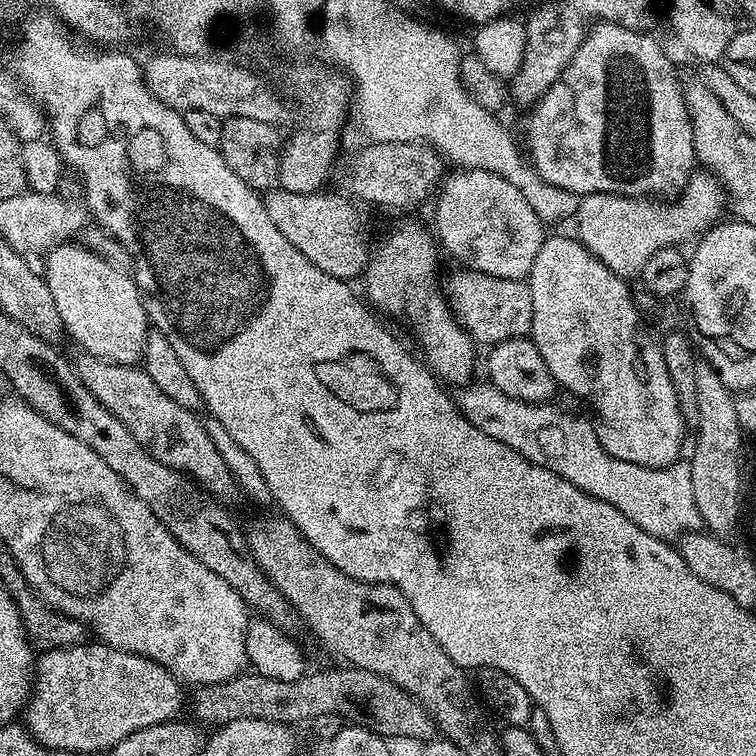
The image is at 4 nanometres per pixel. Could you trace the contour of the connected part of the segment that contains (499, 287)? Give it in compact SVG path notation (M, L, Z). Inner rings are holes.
M466 267L456 271L460 272L454 273L449 280L446 280L446 295L456 319L472 335L477 345L491 346L507 340L523 340L531 333L534 322L534 298L530 298L530 286L524 280L494 278Z

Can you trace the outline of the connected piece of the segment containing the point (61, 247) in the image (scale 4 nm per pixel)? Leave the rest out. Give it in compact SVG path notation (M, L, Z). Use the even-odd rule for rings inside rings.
M76 242L57 244L47 253L42 275L48 281L54 306L62 314L65 333L81 344L83 351L115 364L139 365L144 358L150 331L144 297L135 279L127 272L114 270L110 262L98 258Z

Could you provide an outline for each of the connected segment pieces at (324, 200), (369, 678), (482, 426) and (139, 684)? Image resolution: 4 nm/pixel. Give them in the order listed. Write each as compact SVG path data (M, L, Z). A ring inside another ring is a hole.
M276 186L263 197L263 201L266 214L270 214L270 222L274 222L278 231L295 248L302 250L318 270L326 270L326 274L334 274L334 278L339 280L355 281L355 276L356 279L363 277L370 259L364 220L355 208L357 205L347 195L324 195L323 191L298 194Z
M351 666L340 667L344 668L332 668L329 672L309 671L305 676L294 682L278 682L275 678L241 674L235 676L233 680L227 680L221 684L205 684L197 691L200 693L196 696L197 718L195 717L195 719L201 725L212 724L211 726L221 726L234 722L235 719L265 719L266 722L299 726L298 724L307 725L311 720L319 718L322 714L338 714L343 716L345 721L369 728L370 731L374 731L385 738L398 735L427 742L437 735L438 729L431 714L413 696L406 694L406 690L394 686L394 682L390 682L370 670Z
M469 382L463 385L457 391L460 393L455 393L454 399L460 413L471 424L478 426L482 434L490 434L490 438L498 438L498 442L506 442L510 450L518 450L522 458L566 478L566 482L578 486L578 490L602 502L610 502L610 506L614 506L614 510L622 510L622 514L626 514L626 518L630 518L634 526L646 530L646 534L657 536L659 540L672 542L701 527L698 505L694 502L694 485L690 482L692 470L687 463L677 462L665 468L647 468L634 466L634 462L622 462L606 454L591 419L583 420L580 416L570 416L548 404L531 404L522 402L518 398L510 398L510 394L502 394L502 390L498 390L491 382L476 383Z
M103 642L79 644L73 648L53 648L34 664L34 687L26 705L26 727L37 744L47 748L76 752L107 753L122 738L134 734L134 730L146 730L146 726L173 719L183 702L181 681L172 676L158 662L126 650L111 648Z

